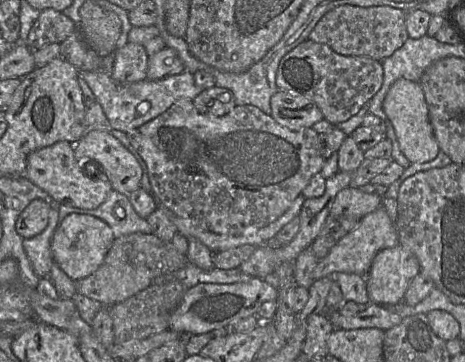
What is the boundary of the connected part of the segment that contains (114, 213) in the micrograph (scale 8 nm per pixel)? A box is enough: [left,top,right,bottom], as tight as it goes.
[57,190,152,238]

